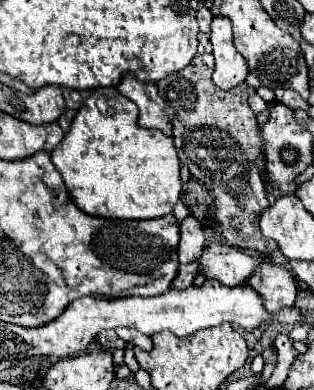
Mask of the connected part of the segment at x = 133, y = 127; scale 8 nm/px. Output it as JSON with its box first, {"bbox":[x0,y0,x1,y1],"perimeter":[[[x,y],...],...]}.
{"bbox":[52,88,182,220],"perimeter":[[[96,88],[90,94],[90,98],[85,100],[84,106],[77,111],[76,118],[74,118],[74,122],[70,126],[70,132],[64,136],[62,144],[58,144],[58,148],[54,148],[52,162],[58,168],[58,172],[62,174],[64,182],[68,186],[68,192],[72,194],[76,206],[80,210],[84,210],[86,214],[92,214],[92,216],[120,218],[120,220],[150,220],[150,218],[160,218],[160,216],[166,216],[166,214],[172,212],[174,204],[180,198],[180,190],[182,190],[182,182],[180,182],[180,160],[176,156],[176,148],[174,148],[172,136],[168,136],[168,134],[164,134],[160,130],[148,130],[148,128],[138,126],[138,108],[136,108],[136,104],[132,100],[128,100],[126,96],[122,96],[116,88]]]}

